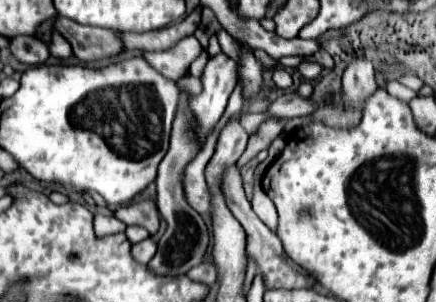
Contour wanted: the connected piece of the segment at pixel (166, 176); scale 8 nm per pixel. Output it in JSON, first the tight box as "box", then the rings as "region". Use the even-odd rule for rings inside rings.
{"box":[149,91,209,275],"region":[[[181,91],[177,115],[173,119],[173,131],[171,131],[171,145],[167,155],[159,163],[159,175],[157,175],[157,207],[161,217],[167,223],[165,233],[161,235],[157,243],[157,253],[149,261],[149,271],[155,271],[155,275],[185,275],[191,267],[199,265],[207,253],[209,247],[209,229],[203,221],[203,217],[185,203],[185,195],[181,195],[181,171],[185,169],[185,163],[191,163],[197,155],[197,143],[193,143],[193,135],[189,135],[189,115],[185,115],[185,103],[189,103],[189,93]]]}

